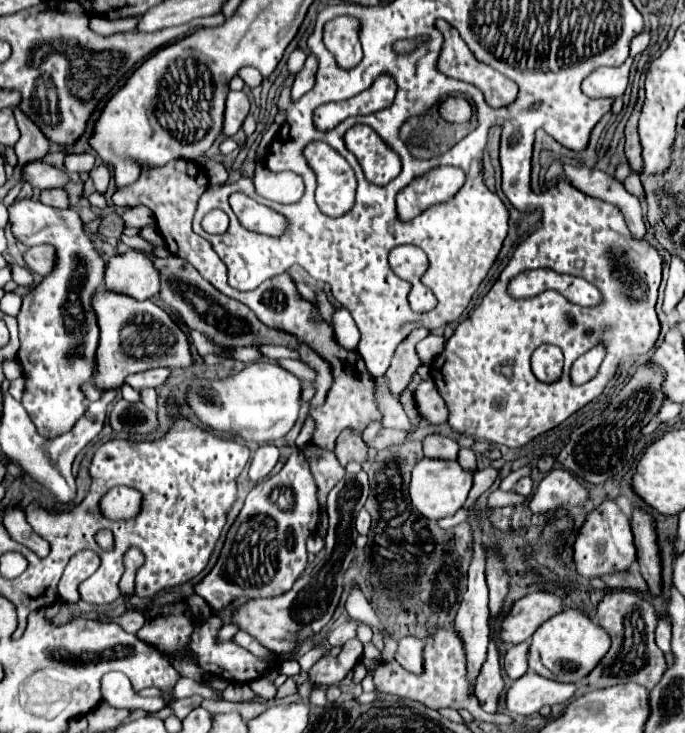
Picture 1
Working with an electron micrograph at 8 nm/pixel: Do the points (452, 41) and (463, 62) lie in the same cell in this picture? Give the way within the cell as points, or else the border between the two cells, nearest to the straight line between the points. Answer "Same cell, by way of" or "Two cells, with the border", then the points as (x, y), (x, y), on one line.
Same cell, by way of (460, 54)

